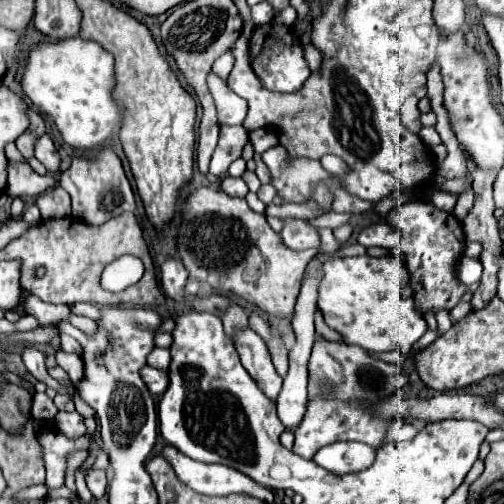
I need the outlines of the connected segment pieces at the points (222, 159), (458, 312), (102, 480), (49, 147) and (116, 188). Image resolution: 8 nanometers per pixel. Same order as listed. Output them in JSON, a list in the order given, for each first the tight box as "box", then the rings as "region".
[{"box":[209,127,249,177],"region":[[[221,127],[219,131],[219,145],[213,153],[211,165],[209,165],[209,173],[215,177],[225,177],[229,165],[239,159],[241,149],[245,147],[245,143],[249,141],[247,137],[247,129],[245,127]]]},{"box":[449,301,472,324],"region":[[[462,301],[449,312],[449,316],[453,324],[459,322],[472,310],[471,304],[469,302]]]},{"box":[85,469,107,499],"region":[[[91,469],[85,479],[87,479],[87,487],[93,493],[93,497],[101,499],[107,491],[107,473],[103,469]]]},{"box":[35,135,59,173],"region":[[[43,135],[43,137],[37,139],[35,157],[47,167],[47,171],[57,173],[57,169],[59,169],[59,153],[57,153],[57,149],[55,149],[55,145],[53,145],[49,135]]]},{"box":[59,149,135,225],"region":[[[103,149],[95,159],[73,159],[71,167],[61,173],[59,185],[71,195],[73,215],[91,225],[101,225],[107,219],[125,211],[135,211],[135,195],[125,177],[119,157],[111,149]]]}]

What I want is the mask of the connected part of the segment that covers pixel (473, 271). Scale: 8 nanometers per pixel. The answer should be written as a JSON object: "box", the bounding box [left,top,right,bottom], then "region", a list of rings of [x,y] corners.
{"box":[459,255,483,285],"region":[[[463,255],[463,259],[459,261],[459,277],[463,277],[467,285],[471,285],[481,279],[481,273],[483,273],[483,269],[481,269],[479,259]]]}

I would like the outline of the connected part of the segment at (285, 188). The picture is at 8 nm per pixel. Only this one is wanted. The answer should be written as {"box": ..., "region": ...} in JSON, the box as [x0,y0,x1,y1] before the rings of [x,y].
{"box":[261,145,333,203],"region":[[[275,145],[261,153],[261,159],[271,171],[273,187],[289,203],[309,201],[311,187],[315,183],[329,183],[333,177],[321,167],[319,161],[287,161],[287,151],[281,145]]]}

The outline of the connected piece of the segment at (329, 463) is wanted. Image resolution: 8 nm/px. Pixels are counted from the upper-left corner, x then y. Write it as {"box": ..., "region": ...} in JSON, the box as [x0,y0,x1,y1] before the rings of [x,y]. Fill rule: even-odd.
{"box":[313,441,375,475],"region":[[[339,441],[339,443],[331,443],[327,447],[321,447],[313,461],[337,475],[343,473],[357,473],[361,469],[367,469],[373,461],[375,461],[375,449],[367,447],[365,443],[359,441]]]}

